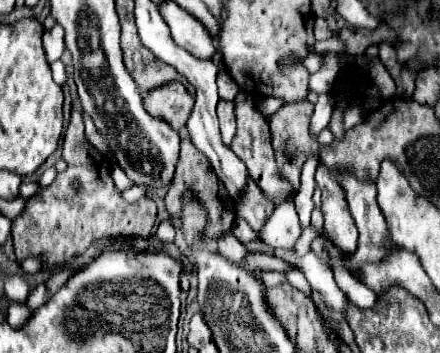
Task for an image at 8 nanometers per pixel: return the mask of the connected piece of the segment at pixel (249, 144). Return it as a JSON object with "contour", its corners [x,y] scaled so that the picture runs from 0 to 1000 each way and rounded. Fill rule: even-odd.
{"contour":[[[545,258],[534,275],[534,295],[539,309],[539,368],[523,422],[559,462],[568,501],[582,513],[582,524],[600,541],[600,552],[609,564],[618,564],[627,581],[641,569],[659,569],[668,552],[664,530],[655,524],[655,513],[636,507],[627,462],[623,462],[623,428],[618,428],[618,399],[614,399],[614,360],[609,343],[586,320],[573,275],[559,261]]]}

